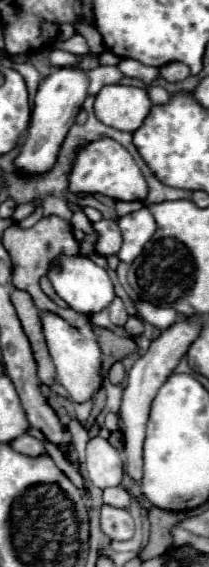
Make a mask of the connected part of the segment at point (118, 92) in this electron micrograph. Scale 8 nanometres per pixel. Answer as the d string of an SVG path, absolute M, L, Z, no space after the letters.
M105 85L95 95L95 115L119 131L135 131L151 109L147 91L133 85Z

